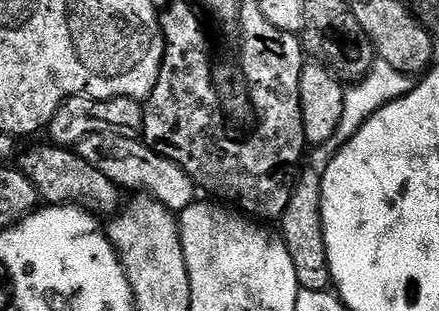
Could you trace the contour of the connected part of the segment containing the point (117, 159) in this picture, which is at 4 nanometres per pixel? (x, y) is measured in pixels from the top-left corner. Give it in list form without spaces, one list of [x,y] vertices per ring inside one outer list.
[[[87,139],[80,142],[76,147],[76,152],[88,163],[92,163],[92,167],[108,175],[108,179],[115,181],[118,186],[152,196],[171,211],[181,211],[194,204],[196,200],[194,180],[177,163],[164,159],[159,153],[154,153],[141,140],[98,140],[100,139]]]

